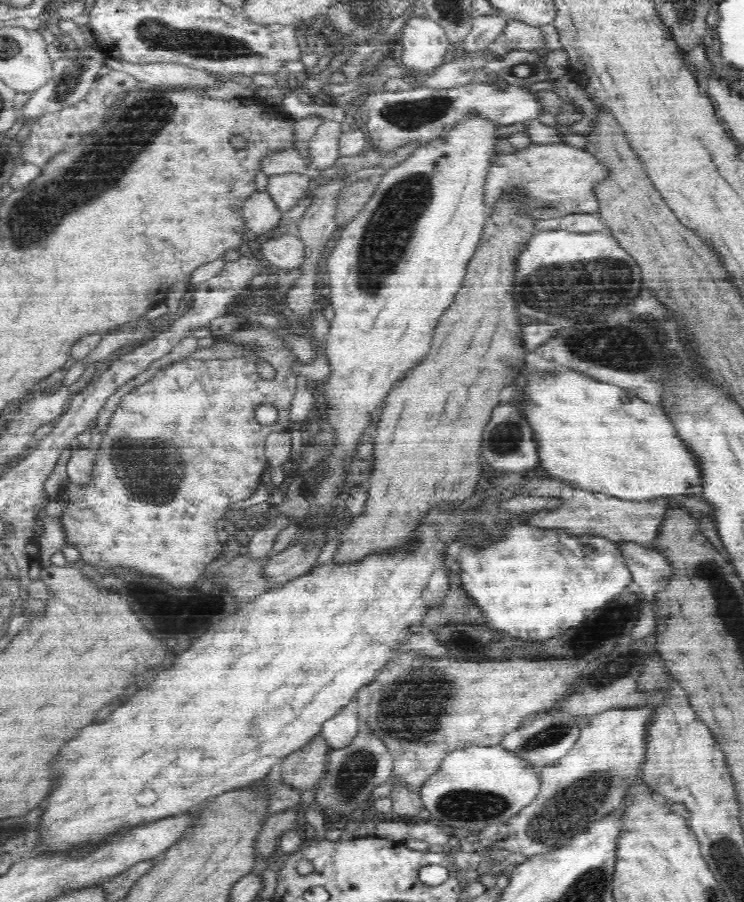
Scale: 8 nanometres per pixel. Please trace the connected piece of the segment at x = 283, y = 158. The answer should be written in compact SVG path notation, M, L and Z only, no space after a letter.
M295 142L284 149L279 149L278 151L273 151L272 153L261 156L259 172L267 176L273 173L289 171L308 173L308 162L302 158L294 143Z

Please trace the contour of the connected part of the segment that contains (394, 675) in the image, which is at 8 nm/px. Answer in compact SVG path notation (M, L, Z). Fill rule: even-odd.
M398 656L382 664L373 680L356 692L357 706L353 707L359 718L367 720L373 733L386 745L393 768L388 778L364 797L368 797L368 802L372 804L378 798L389 796L398 786L416 792L424 780L437 770L444 752L472 745L498 745L504 734L523 725L524 717L549 712L556 698L560 699L567 692L566 684L578 674L576 668L576 664L566 660L528 662L522 656L514 656L504 662L456 662L450 658Z

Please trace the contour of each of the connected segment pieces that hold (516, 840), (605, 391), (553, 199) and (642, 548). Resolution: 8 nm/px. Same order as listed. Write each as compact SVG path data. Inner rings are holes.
M648 706L626 710L609 710L589 718L586 727L578 730L576 742L572 744L561 760L544 766L537 773L540 788L530 804L520 808L510 820L488 826L478 831L478 842L485 848L500 848L508 852L523 854L526 857L551 855L559 848L566 847L575 836L594 827L602 819L607 819L616 808L620 808L624 791L620 786L624 784L626 776L633 776L636 769L641 768L645 760L644 720L648 720Z
M524 363L516 365L516 376L510 380L512 388L512 398L508 400L510 406L514 406L520 412L520 418L526 420L528 428L532 431L532 442L536 446L536 455L538 455L539 469L544 474L550 474L550 477L558 478L568 482L571 486L581 488L587 491L606 493L610 496L618 496L628 500L650 500L660 496L679 496L687 493L699 494L700 491L700 473L696 468L696 463L692 460L692 455L688 454L688 449L682 446L680 439L676 438L676 431L672 430L672 424L669 423L668 417L660 410L659 405L653 405L635 395L633 390L622 388L614 384L608 384L594 377L584 375L574 368L565 368L561 366L552 366L544 370L528 370Z
M566 143L535 144L524 146L524 148L514 148L512 152L506 154L490 154L489 164L486 168L484 184L481 185L482 200L484 200L484 209L486 216L496 212L494 204L498 200L520 200L524 208L514 208L518 215L526 215L528 219L550 220L560 218L561 216L578 214L578 213L596 213L599 209L599 203L595 194L590 190L592 182L604 176L604 168L592 160L582 149L572 148Z
M614 540L612 543L624 556L632 580L640 584L644 600L654 606L656 588L664 588L664 580L668 580L666 560L658 552L650 550L648 545L638 544L632 540Z

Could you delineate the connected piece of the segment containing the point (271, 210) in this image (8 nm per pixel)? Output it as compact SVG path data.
M256 190L244 204L245 230L254 232L256 235L266 234L268 230L280 222L283 213L277 208L266 191Z

